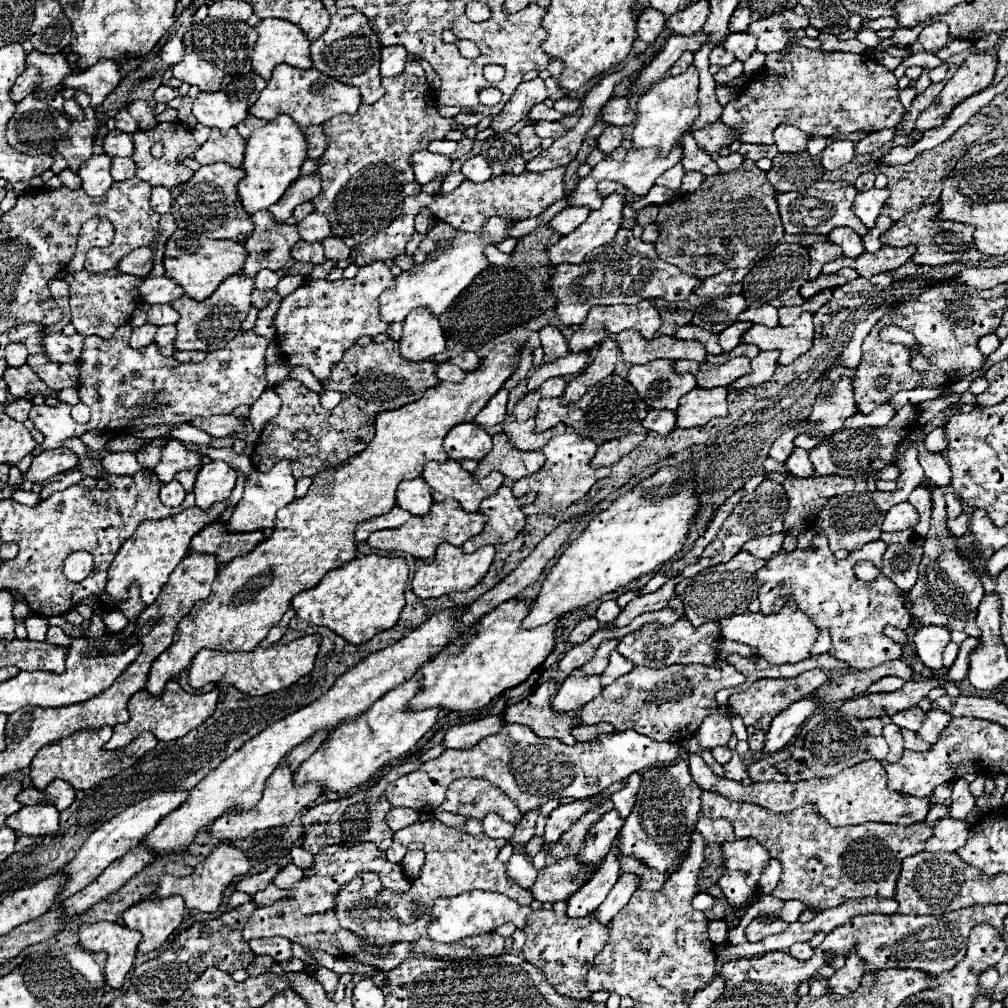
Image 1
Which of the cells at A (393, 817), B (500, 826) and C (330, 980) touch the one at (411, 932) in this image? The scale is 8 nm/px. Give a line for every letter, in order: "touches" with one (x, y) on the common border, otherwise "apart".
A: touches (405, 827)
B: touches (494, 838)
C: apart

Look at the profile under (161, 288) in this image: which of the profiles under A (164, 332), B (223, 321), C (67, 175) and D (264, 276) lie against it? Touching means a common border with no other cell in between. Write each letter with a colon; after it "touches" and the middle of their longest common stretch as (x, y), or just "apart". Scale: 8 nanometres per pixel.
A: apart
B: touches (177, 298)
C: apart
D: apart

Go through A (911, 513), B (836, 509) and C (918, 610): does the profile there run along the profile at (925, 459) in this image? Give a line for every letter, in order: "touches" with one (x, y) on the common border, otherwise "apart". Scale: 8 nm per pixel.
A: apart
B: touches (918, 459)
C: touches (936, 486)

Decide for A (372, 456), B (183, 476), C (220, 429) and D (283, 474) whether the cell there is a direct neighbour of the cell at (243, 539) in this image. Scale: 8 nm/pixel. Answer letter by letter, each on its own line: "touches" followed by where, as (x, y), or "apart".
A: touches (243, 555)
B: apart
C: apart
D: touches (240, 532)

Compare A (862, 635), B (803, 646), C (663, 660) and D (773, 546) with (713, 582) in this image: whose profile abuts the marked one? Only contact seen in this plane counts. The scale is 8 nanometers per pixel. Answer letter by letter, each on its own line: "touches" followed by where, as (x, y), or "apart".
A: touches (756, 578)
B: touches (733, 615)
C: touches (696, 625)
D: touches (753, 554)

